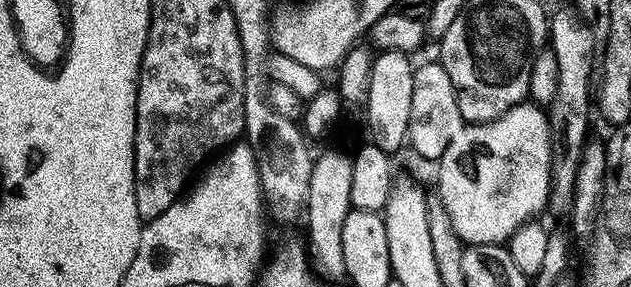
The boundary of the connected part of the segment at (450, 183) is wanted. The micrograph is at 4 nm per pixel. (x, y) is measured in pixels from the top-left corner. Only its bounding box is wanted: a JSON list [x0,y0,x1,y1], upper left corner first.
[436,102,553,245]

